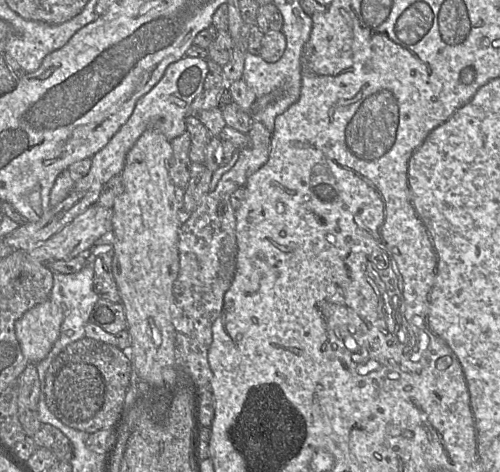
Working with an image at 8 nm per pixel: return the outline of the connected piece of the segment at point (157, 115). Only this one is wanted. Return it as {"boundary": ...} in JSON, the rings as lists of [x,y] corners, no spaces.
{"boundary":[[[183,56],[171,63],[160,81],[141,97],[127,122],[112,139],[92,157],[92,165],[86,176],[74,183],[72,191],[87,191],[91,187],[104,185],[113,176],[122,172],[128,152],[139,137],[150,128],[162,133],[169,141],[182,135],[186,130],[186,117],[193,100],[204,91],[208,73],[207,59]]]}

